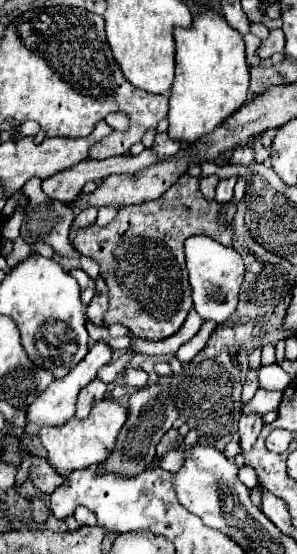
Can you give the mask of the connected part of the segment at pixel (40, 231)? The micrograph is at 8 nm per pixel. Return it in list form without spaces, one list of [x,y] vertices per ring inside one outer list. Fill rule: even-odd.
[[[30,180],[30,184],[26,184],[22,188],[22,192],[26,192],[26,196],[30,198],[30,204],[26,208],[24,214],[24,222],[20,228],[20,236],[28,242],[28,244],[36,244],[36,242],[46,242],[50,244],[58,256],[66,256],[66,258],[80,258],[80,252],[72,246],[72,242],[68,240],[68,232],[70,232],[70,224],[74,220],[74,212],[66,202],[60,200],[52,200],[48,198],[42,190],[40,190],[40,180]]]

